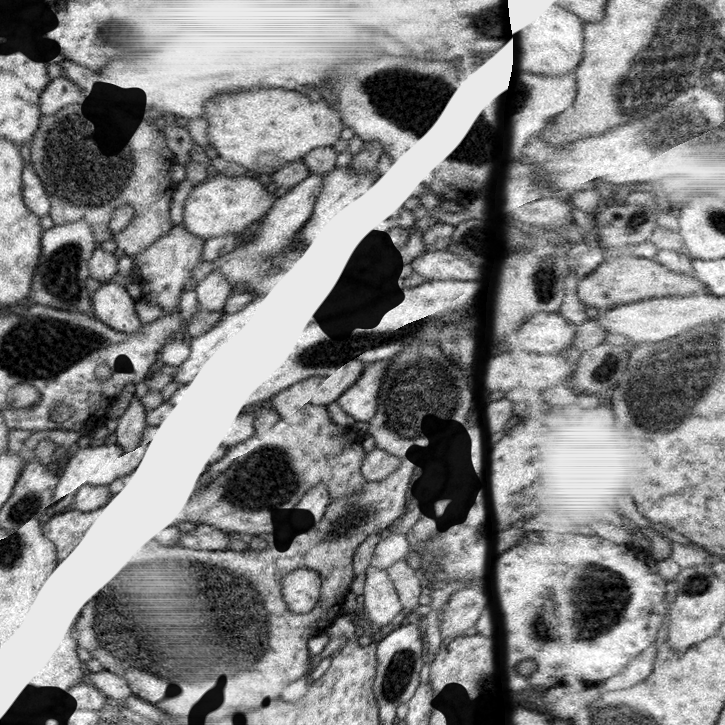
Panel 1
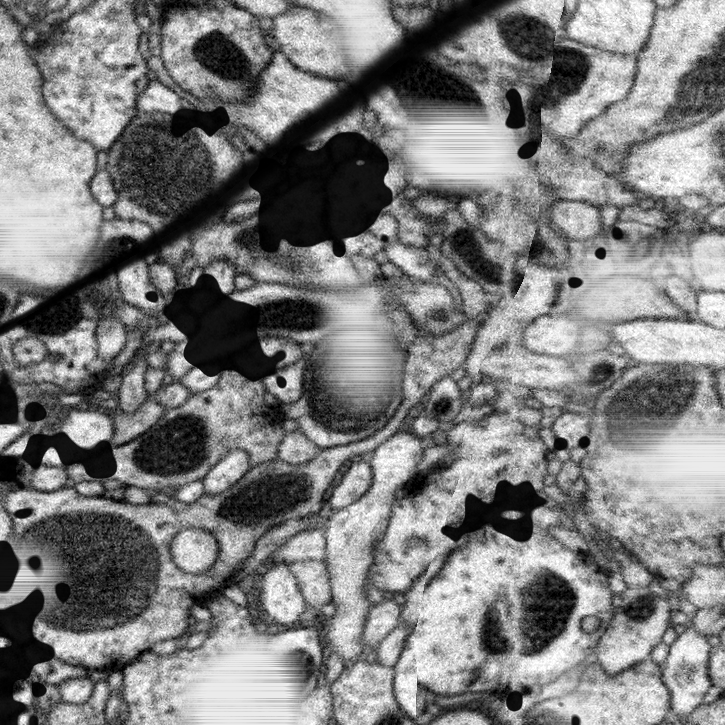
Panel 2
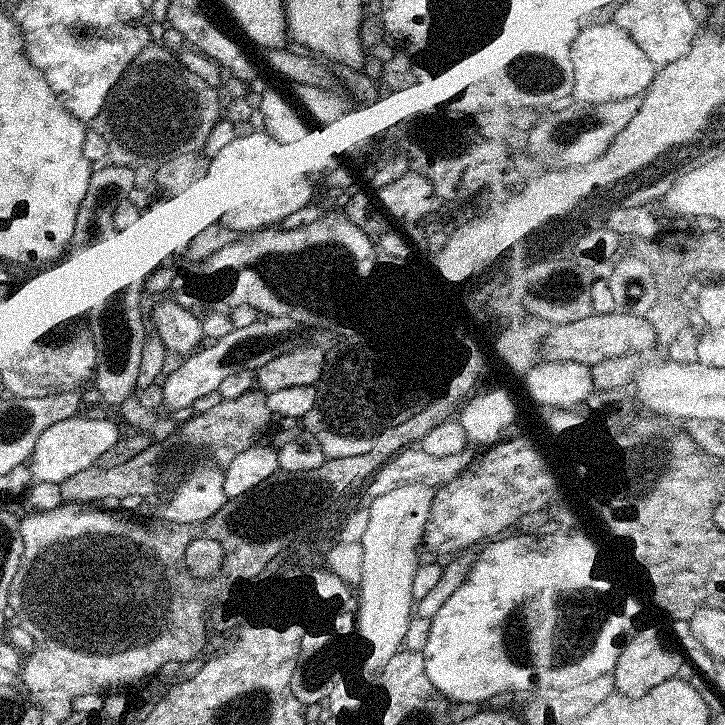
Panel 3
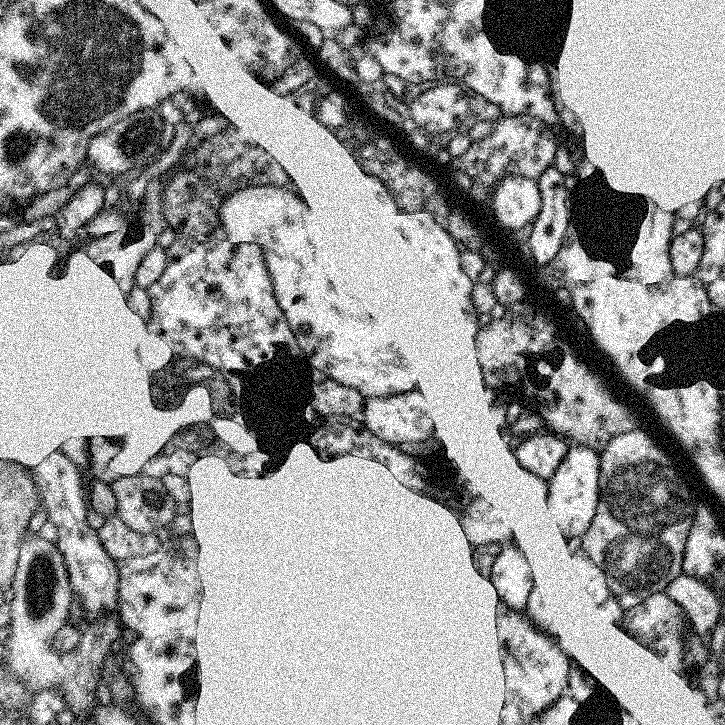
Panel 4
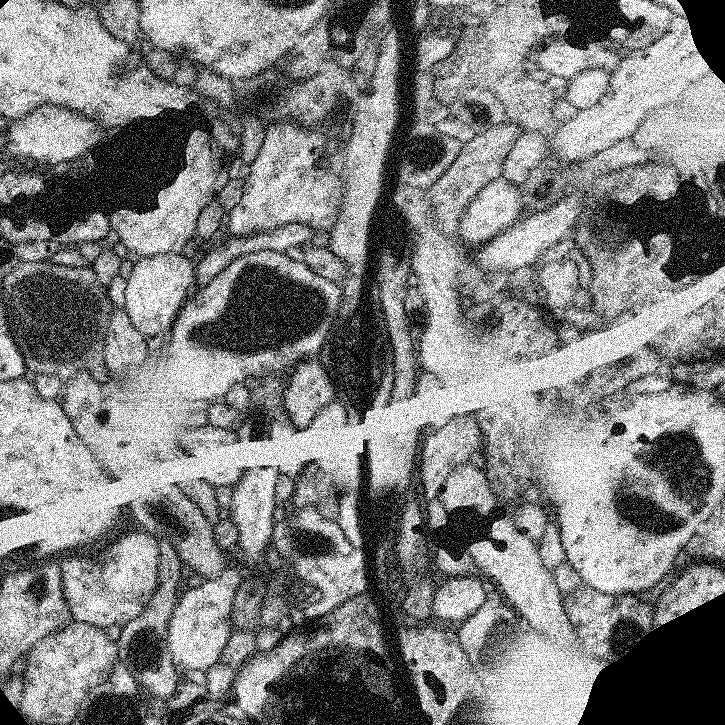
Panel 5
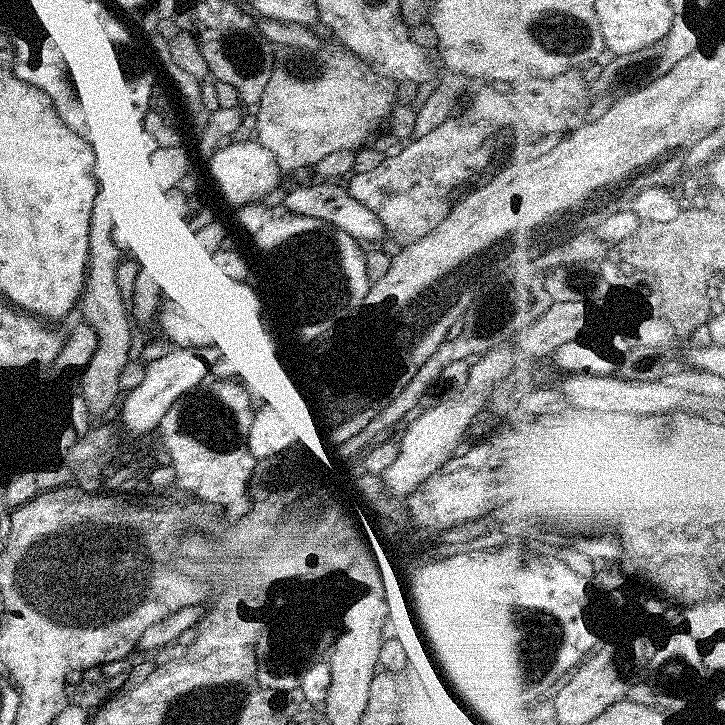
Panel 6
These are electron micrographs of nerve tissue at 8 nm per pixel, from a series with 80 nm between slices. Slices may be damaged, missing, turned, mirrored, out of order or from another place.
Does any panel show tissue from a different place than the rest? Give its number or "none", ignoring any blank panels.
4

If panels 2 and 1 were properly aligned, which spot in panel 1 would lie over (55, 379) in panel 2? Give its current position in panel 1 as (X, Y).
(53, 419)

